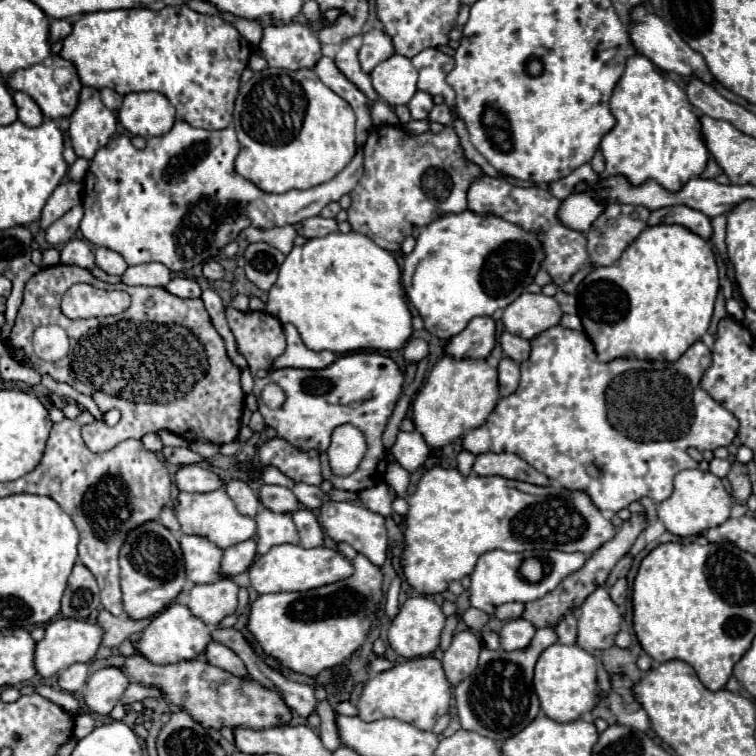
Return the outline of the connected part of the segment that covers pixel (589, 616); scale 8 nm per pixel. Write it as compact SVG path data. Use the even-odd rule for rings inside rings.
M598 587L580 607L578 645L586 651L602 651L614 645L622 625L620 607L610 599L608 587Z

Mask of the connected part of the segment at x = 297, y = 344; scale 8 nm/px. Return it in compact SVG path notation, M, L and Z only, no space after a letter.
M292 323L284 325L284 335L286 335L286 349L282 355L278 355L272 361L272 369L286 369L286 367L296 367L296 369L324 369L330 363L336 361L336 355L332 351L312 351L304 345L300 339L298 329Z

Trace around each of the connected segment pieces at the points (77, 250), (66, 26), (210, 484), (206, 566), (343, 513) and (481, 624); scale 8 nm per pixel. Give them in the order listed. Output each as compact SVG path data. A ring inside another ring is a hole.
M72 239L64 245L64 249L60 251L60 263L62 265L78 265L82 269L88 269L96 279L106 281L106 283L118 283L120 281L118 277L108 275L100 267L96 267L94 249L88 241L82 241L82 239Z
M52 19L50 21L50 33L52 43L62 43L72 33L72 21L68 19Z
M184 465L176 473L176 483L180 491L188 493L208 493L222 489L226 483L204 465Z
M182 535L178 541L184 553L186 577L192 583L212 583L220 579L220 547L212 545L206 537L196 535Z
M326 501L320 507L320 521L322 527L326 531L326 535L330 539L334 539L336 543L348 543L352 545L358 553L366 555L374 565L382 567L386 563L386 553L388 553L388 531L384 525L384 517L376 511L366 509L360 503L352 503L352 501Z
M470 607L470 609L466 609L466 611L462 613L462 619L466 621L466 625L468 625L474 633L480 633L480 631L486 627L486 623L490 621L490 615L484 613L484 611L480 611L480 609Z

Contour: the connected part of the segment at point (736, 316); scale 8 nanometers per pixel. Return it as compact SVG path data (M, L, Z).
M732 298L726 300L725 306L728 315L734 320L739 322L742 322L744 320L744 311L736 299Z

